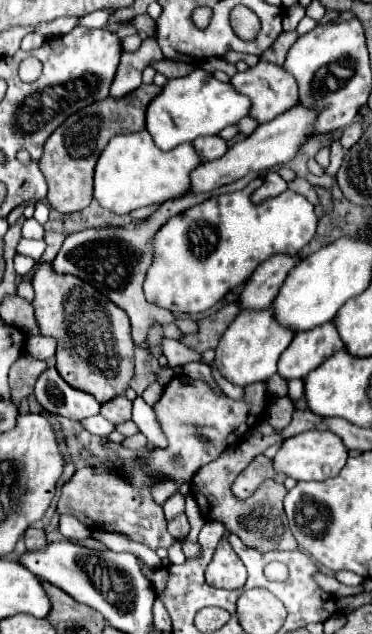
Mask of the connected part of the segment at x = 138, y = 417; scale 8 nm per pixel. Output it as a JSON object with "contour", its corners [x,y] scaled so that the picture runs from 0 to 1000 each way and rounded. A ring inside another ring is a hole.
{"contour":[[[384,628],[358,631],[358,666],[374,672],[374,678],[390,685],[390,691],[401,694],[406,703],[422,703],[422,707],[449,703],[449,694],[417,662],[411,644]]]}

